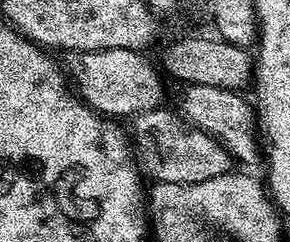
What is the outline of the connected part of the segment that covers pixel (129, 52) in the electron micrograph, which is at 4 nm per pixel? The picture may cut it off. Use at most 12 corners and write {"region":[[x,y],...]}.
{"region":[[135,48],[74,52],[66,72],[97,114],[161,107],[161,69]]}

